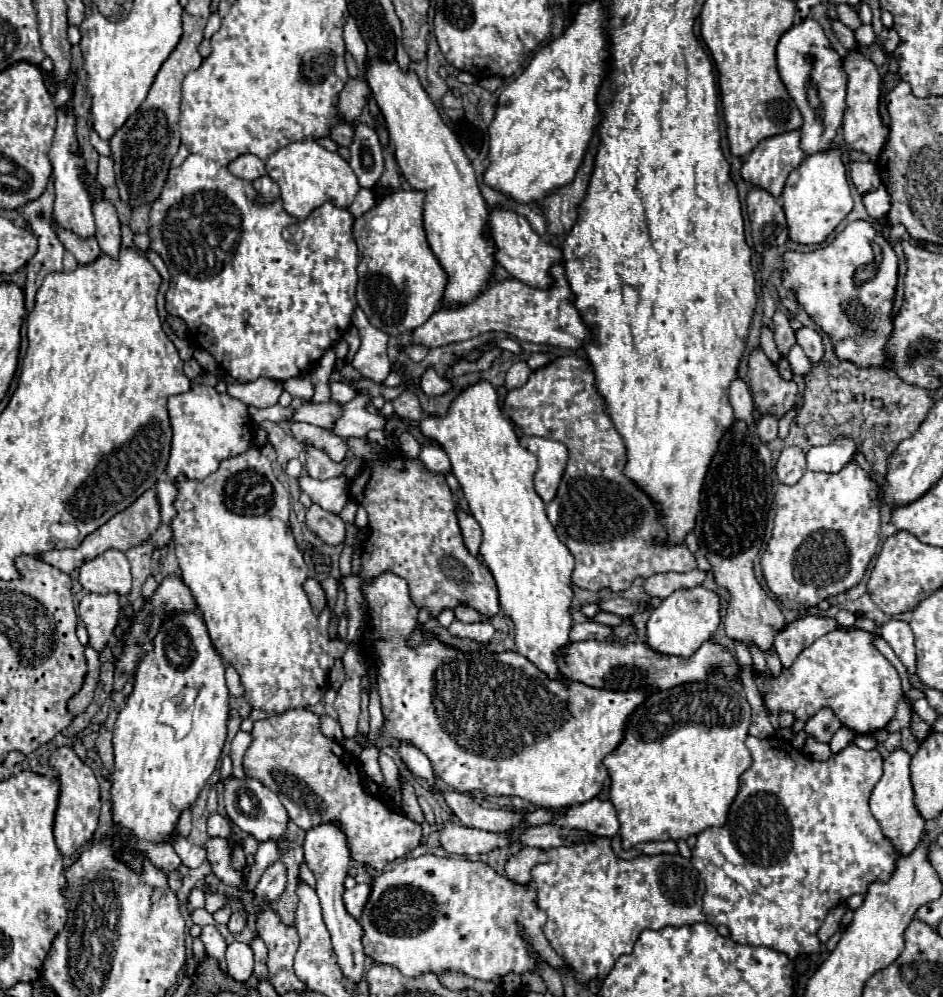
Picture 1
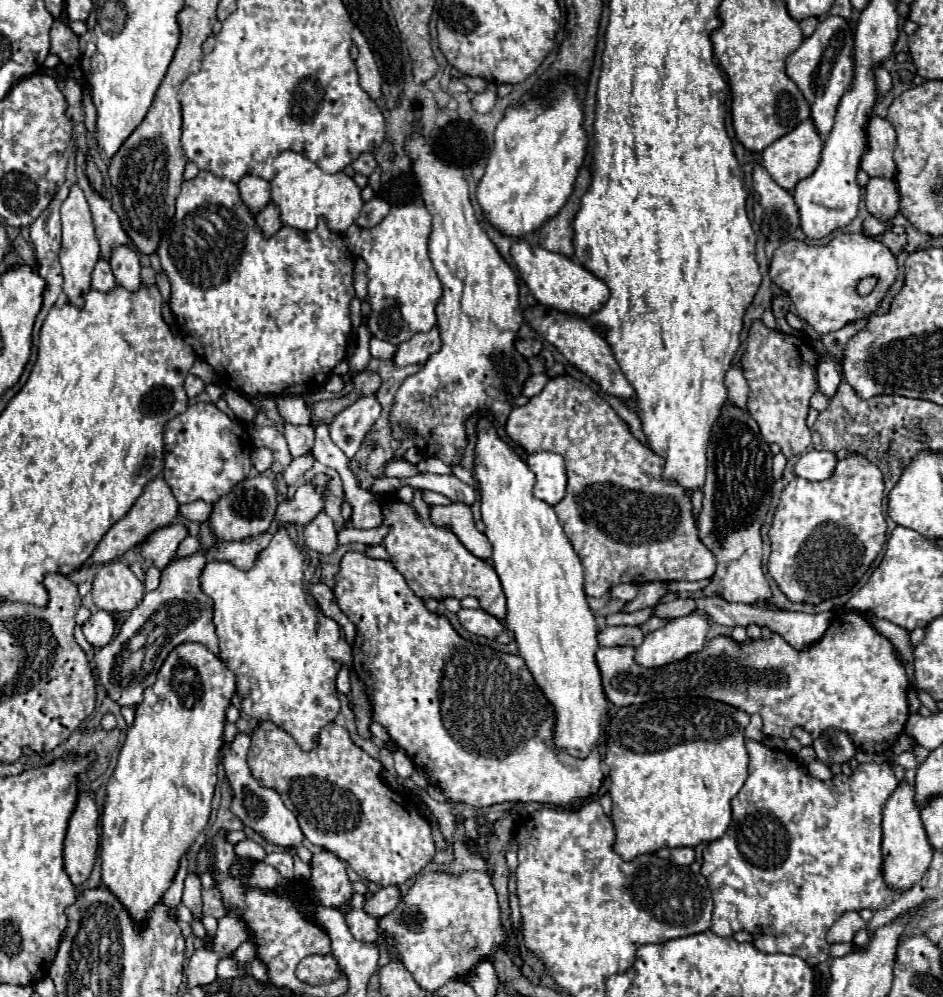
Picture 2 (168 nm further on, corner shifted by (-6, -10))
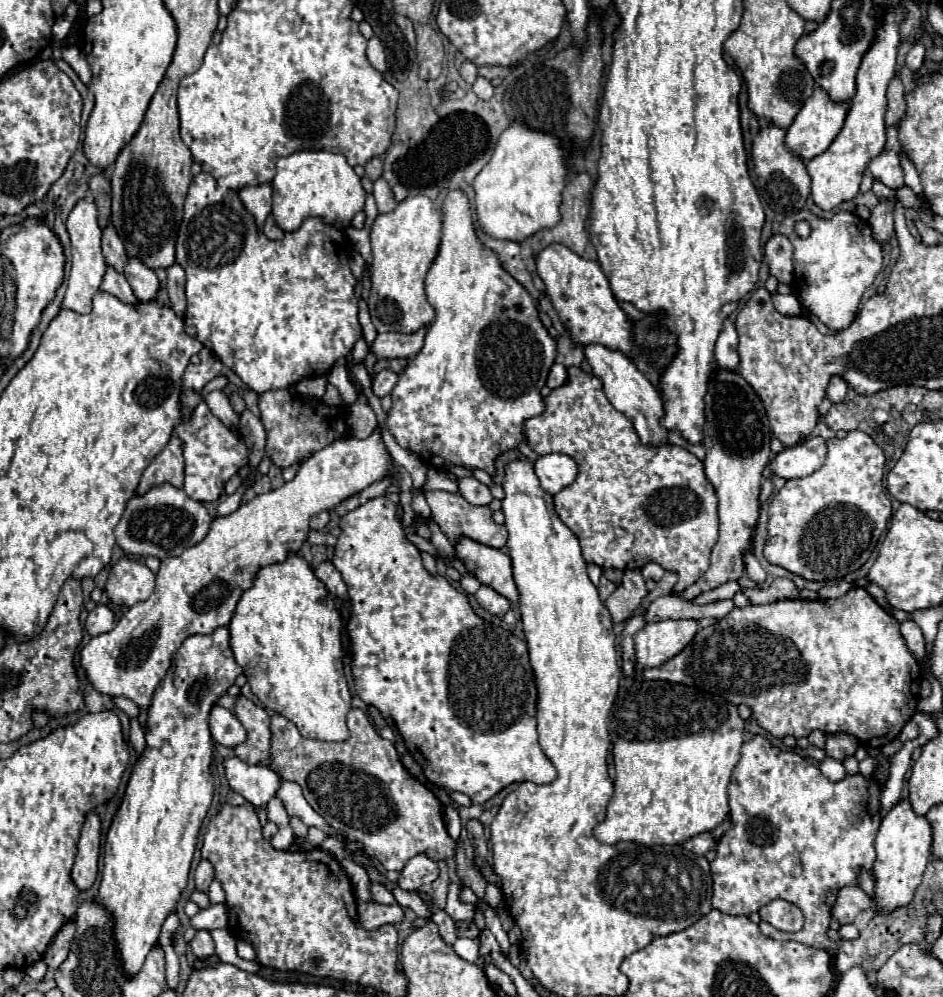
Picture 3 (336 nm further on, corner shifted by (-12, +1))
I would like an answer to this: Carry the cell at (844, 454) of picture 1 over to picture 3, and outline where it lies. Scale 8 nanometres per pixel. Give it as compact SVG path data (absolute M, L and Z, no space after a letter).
M806 437L796 447L786 447L772 459L772 471L778 477L794 479L812 475L826 461L826 439L822 437Z

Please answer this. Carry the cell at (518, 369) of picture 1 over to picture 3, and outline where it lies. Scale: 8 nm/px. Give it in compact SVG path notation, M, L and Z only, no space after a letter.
M554 363L552 369L550 369L550 373L548 373L546 385L548 385L550 389L554 389L554 387L560 387L562 383L566 383L566 367L560 365L560 363Z

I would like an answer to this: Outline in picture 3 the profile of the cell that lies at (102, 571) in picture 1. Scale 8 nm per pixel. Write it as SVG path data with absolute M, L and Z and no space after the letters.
M120 557L108 573L104 591L112 603L130 607L154 593L154 579L156 575L144 563Z

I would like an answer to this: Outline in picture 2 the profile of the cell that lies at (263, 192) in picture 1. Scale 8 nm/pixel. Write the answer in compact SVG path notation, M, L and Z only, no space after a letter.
M268 204L262 212L256 214L256 224L260 226L262 234L266 238L270 238L272 234L276 234L280 228L282 228L282 222L280 222L280 212L274 204Z

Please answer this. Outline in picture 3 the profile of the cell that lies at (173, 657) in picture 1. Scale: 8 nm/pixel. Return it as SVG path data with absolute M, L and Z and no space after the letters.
M220 627L210 635L190 635L174 653L172 667L158 683L148 707L148 723L144 729L146 747L132 767L126 793L106 835L98 901L114 915L114 937L118 939L122 969L126 971L126 975L136 975L140 971L148 951L158 943L164 919L176 907L180 893L188 881L190 861L198 841L196 837L212 803L214 779L210 773L210 765L214 739L210 735L208 717L218 699L234 685L236 677L242 673L242 667L238 667L238 663L234 661L228 641L228 629Z

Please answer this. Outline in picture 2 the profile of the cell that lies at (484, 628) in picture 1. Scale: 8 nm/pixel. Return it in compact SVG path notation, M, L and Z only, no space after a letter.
M476 608L476 610L460 610L458 612L458 618L462 622L462 626L472 632L472 634L480 634L480 636L486 636L486 638L496 638L504 626L498 618L494 618L492 614L484 612L482 608Z

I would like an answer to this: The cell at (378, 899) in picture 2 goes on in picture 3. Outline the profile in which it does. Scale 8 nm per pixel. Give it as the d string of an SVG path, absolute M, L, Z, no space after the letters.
M416 855L406 863L398 875L398 887L404 891L416 891L424 885L430 885L438 877L438 867L426 855Z

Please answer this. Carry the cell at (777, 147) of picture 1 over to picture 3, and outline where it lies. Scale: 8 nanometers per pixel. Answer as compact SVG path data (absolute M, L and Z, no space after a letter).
M816 87L814 95L804 103L802 111L796 115L792 125L786 129L784 143L796 157L800 157L804 161L810 161L816 155L824 153L826 147L830 147L830 143L834 141L834 135L838 135L838 131L842 129L842 119L844 117L846 117L846 105L844 103L842 105L832 103L830 97L826 95L826 91Z

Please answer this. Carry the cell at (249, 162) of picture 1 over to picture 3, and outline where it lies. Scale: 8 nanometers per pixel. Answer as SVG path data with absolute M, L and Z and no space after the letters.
M272 183L246 185L240 189L240 199L244 207L254 215L258 227L262 227L266 215L272 209Z

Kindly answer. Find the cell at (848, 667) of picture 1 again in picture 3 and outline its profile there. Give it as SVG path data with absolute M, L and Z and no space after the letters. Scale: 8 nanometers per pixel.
M854 587L850 589L844 597L838 599L826 599L826 601L794 601L794 599L784 599L784 601L776 601L770 605L748 605L744 609L734 609L730 611L730 615L726 615L724 619L716 621L714 625L700 629L698 635L692 639L692 643L682 649L676 657L672 657L670 661L662 663L660 667L654 669L646 669L644 673L636 673L636 651L634 651L634 635L640 631L640 627L644 627L644 619L642 615L636 615L632 619L626 621L626 627L622 631L622 673L628 679L634 681L670 681L670 683L682 683L682 685L690 685L690 687L698 687L704 691L714 691L716 695L722 695L724 699L730 699L730 703L734 705L748 705L756 717L756 721L760 723L760 727L764 727L768 733L772 733L774 737L782 739L784 735L794 735L798 737L806 737L810 731L820 729L822 733L852 733L860 745L864 747L884 747L888 743L892 743L906 721L912 719L912 715L916 713L916 705L918 705L918 689L920 689L920 663L914 659L914 655L908 651L898 627L900 623L886 613L870 595L866 589L862 587Z

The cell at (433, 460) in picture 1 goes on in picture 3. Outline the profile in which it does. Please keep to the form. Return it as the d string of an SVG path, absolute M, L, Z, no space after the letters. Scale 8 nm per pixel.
M458 477L456 483L458 483L458 489L460 489L462 497L468 503L488 505L492 501L492 495L490 495L488 487L484 483L480 483L478 479L474 479L474 477Z

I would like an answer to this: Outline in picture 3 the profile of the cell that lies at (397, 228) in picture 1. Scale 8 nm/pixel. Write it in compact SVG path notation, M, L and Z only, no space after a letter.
M408 195L394 211L378 215L370 229L372 241L372 291L368 309L378 333L414 333L436 317L424 293L424 277L436 257L442 231L442 211L426 195Z

